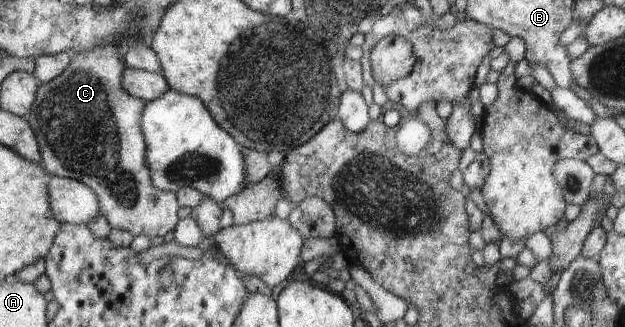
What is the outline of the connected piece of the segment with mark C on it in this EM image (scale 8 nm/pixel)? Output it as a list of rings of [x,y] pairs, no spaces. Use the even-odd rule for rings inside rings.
[[[97,46],[95,49],[92,49],[91,52],[79,53],[77,57],[71,60],[69,67],[67,67],[63,73],[60,73],[55,79],[39,87],[39,91],[36,93],[36,101],[32,105],[32,109],[26,118],[36,132],[36,137],[41,149],[41,165],[45,168],[45,171],[53,176],[80,181],[87,187],[90,187],[96,193],[100,203],[100,213],[107,219],[107,223],[110,225],[111,229],[129,231],[134,237],[137,237],[137,235],[147,235],[149,238],[157,236],[163,237],[166,233],[169,233],[169,231],[173,231],[177,222],[180,220],[177,214],[180,208],[179,199],[176,197],[175,193],[161,191],[152,184],[150,169],[145,158],[147,145],[144,140],[144,133],[140,128],[140,119],[141,116],[143,116],[144,107],[147,102],[139,98],[134,98],[122,88],[124,71],[127,67],[124,61],[121,61],[121,58],[115,46]]]

